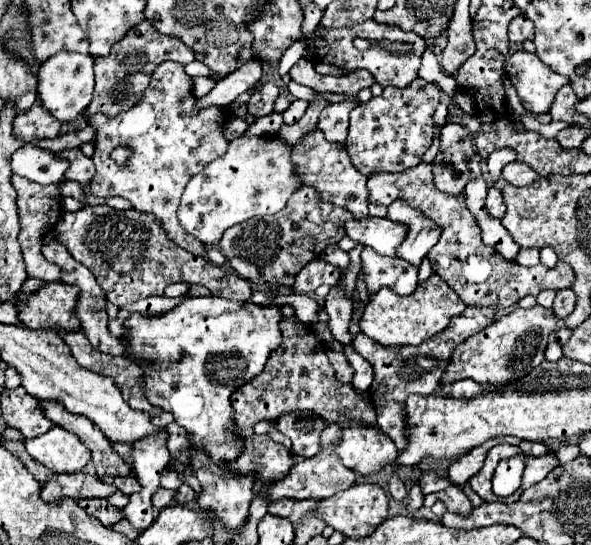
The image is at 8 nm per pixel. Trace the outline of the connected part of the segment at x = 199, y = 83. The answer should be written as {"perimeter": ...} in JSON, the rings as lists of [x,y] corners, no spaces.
{"perimeter":[[[194,78],[194,94],[196,94],[198,98],[202,98],[202,96],[206,96],[216,84],[218,84],[218,82],[216,82],[214,78]]]}

